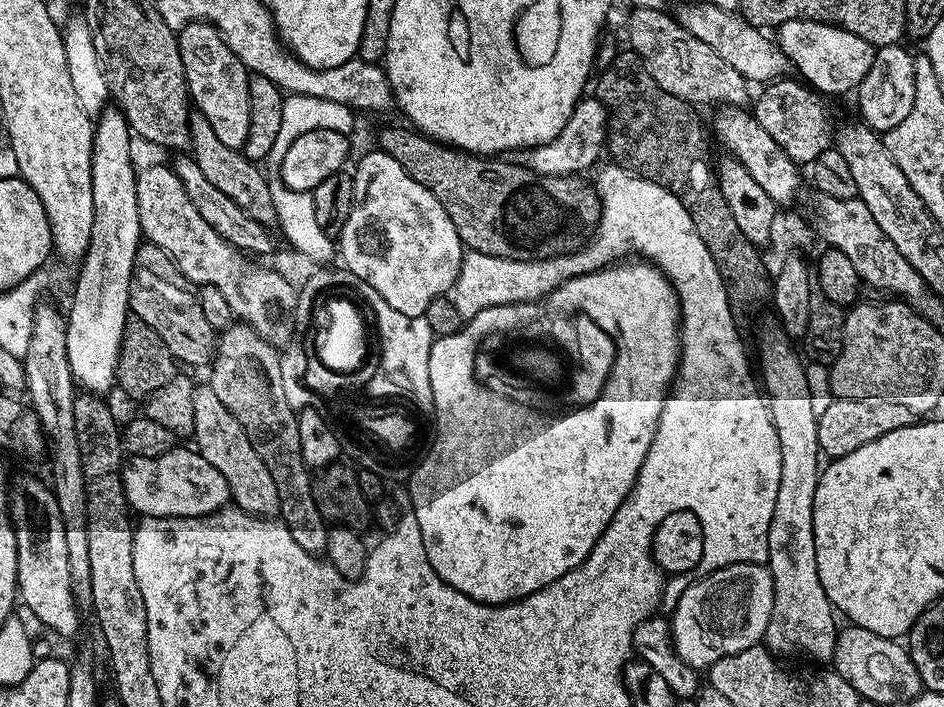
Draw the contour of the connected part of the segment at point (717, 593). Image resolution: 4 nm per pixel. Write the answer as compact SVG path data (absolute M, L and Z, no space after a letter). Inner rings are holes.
M732 563L702 578L685 590L670 618L675 655L693 670L707 669L724 656L757 647L773 610L773 578L767 565Z

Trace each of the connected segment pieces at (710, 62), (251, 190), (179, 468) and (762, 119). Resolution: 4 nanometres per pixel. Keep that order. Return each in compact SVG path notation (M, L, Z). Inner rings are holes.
M633 7L631 11L628 16L627 47L644 60L654 81L667 93L682 98L693 106L744 106L749 103L749 81L738 74L734 66L726 66L726 62L722 62L722 58L718 58L718 54L714 54L706 42L687 32L675 15L667 16L667 11L658 8Z
M193 111L188 118L190 126L190 155L194 162L198 162L198 167L202 169L202 175L226 198L233 202L238 202L242 210L254 222L265 226L272 226L277 223L276 208L272 205L273 189L268 188L268 180L259 172L257 165L244 157L243 151L239 148L225 146L216 135L214 129L210 127L210 122L198 111Z
M179 448L154 458L134 456L123 465L124 497L128 499L129 509L133 513L140 512L141 517L159 516L161 518L211 516L229 503L230 493L226 478L222 478L222 474L214 470L214 466L210 466L210 462L206 462L206 458L202 458L199 451L187 452L186 449Z
M788 79L771 81L765 87L768 89L756 100L754 115L758 125L762 126L771 138L774 138L774 142L791 158L793 163L808 166L814 158L818 158L818 154L833 147L834 124L828 121L828 108L823 104L825 101L811 87Z

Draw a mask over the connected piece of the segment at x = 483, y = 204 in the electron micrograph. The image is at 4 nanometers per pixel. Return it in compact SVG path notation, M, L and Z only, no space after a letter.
M392 124L382 129L379 151L390 154L414 182L429 188L434 198L442 202L442 210L450 214L450 222L454 222L454 230L458 230L458 238L465 249L510 260L532 260L536 251L567 253L579 249L585 243L584 235L600 223L600 197L595 187L579 175L543 176L526 166L507 164L504 158L473 156L445 146L411 126L403 127Z

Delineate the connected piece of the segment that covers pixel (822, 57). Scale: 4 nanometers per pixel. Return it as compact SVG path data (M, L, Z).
M791 20L781 24L778 43L782 54L786 54L789 65L793 69L797 68L805 76L803 79L825 97L840 96L843 92L855 93L876 57L870 42L858 34L847 32L845 28L824 24L821 20Z

